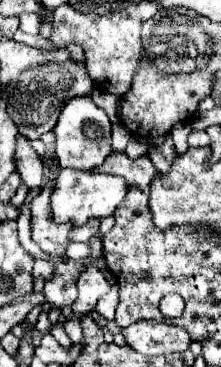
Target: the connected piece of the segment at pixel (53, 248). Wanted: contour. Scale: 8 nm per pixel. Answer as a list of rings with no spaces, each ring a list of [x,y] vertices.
[[[46,185],[42,193],[32,201],[32,239],[40,245],[44,253],[64,259],[66,247],[70,243],[68,233],[72,227],[48,221],[48,199],[50,199],[50,185]]]

